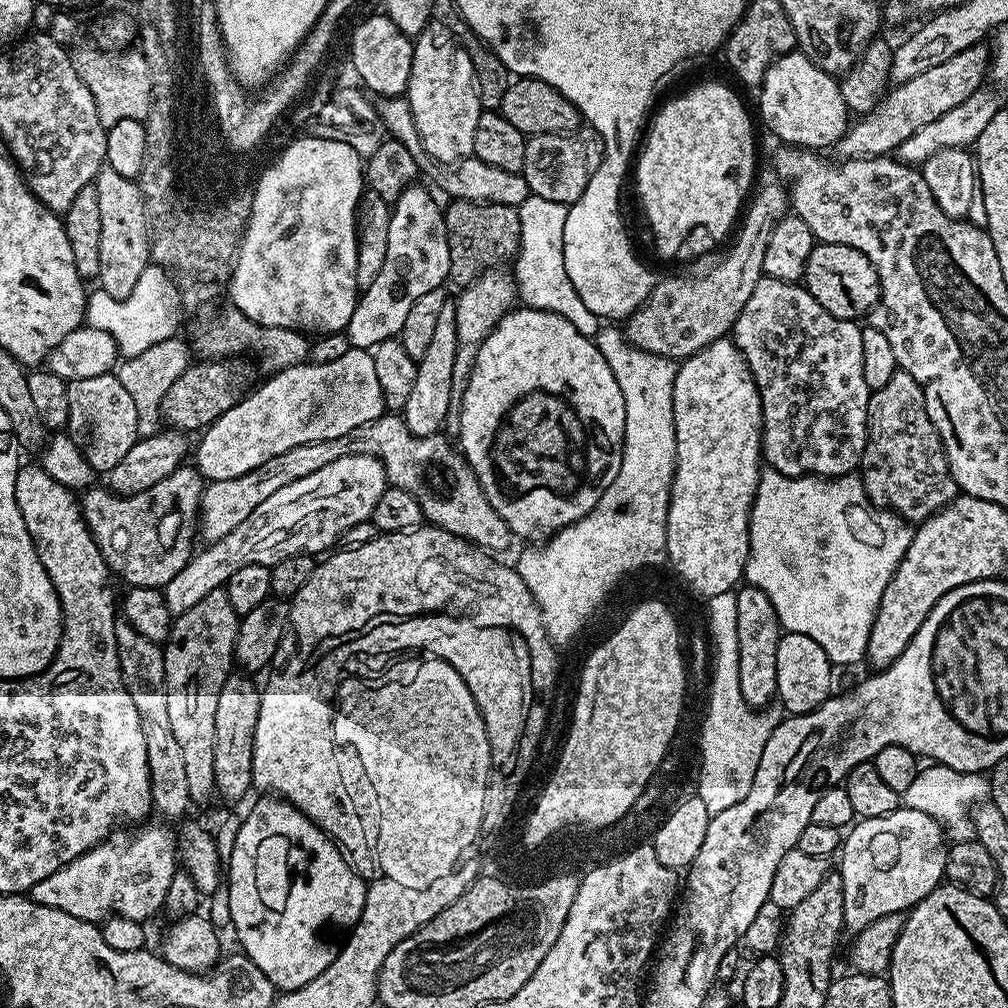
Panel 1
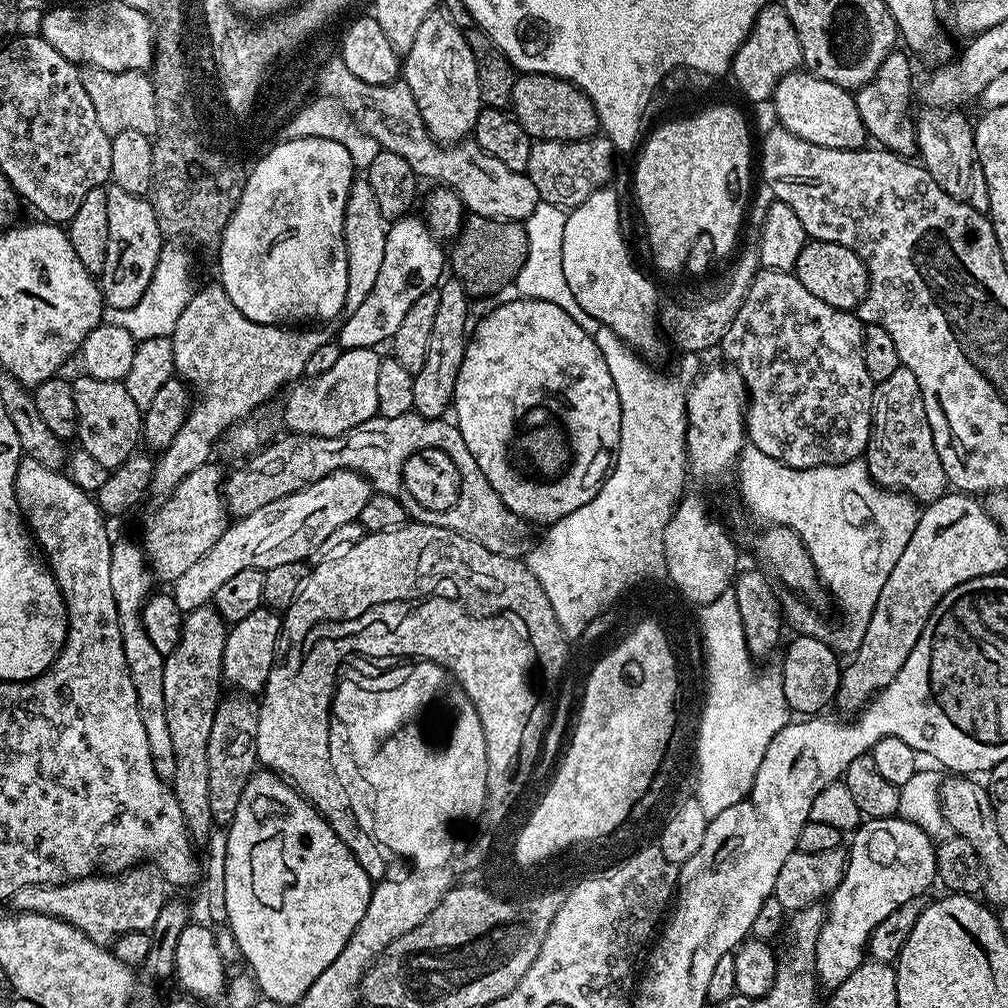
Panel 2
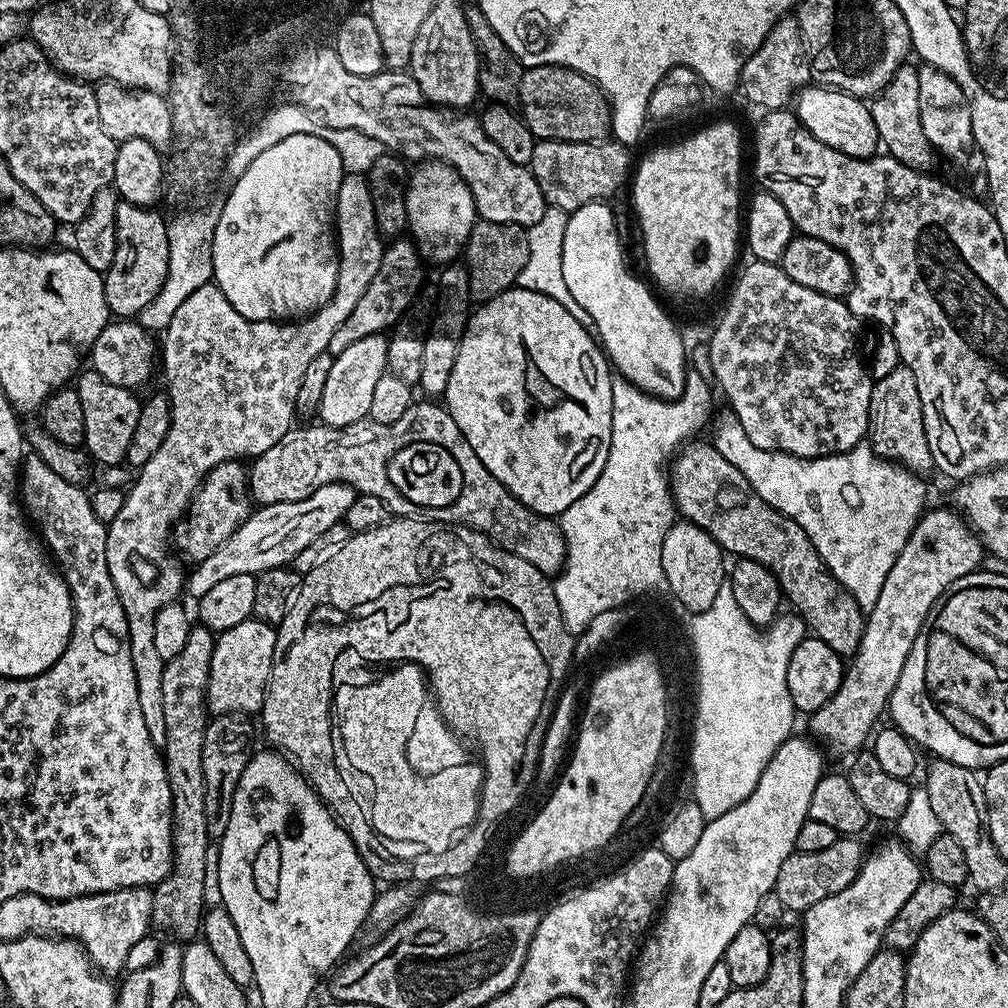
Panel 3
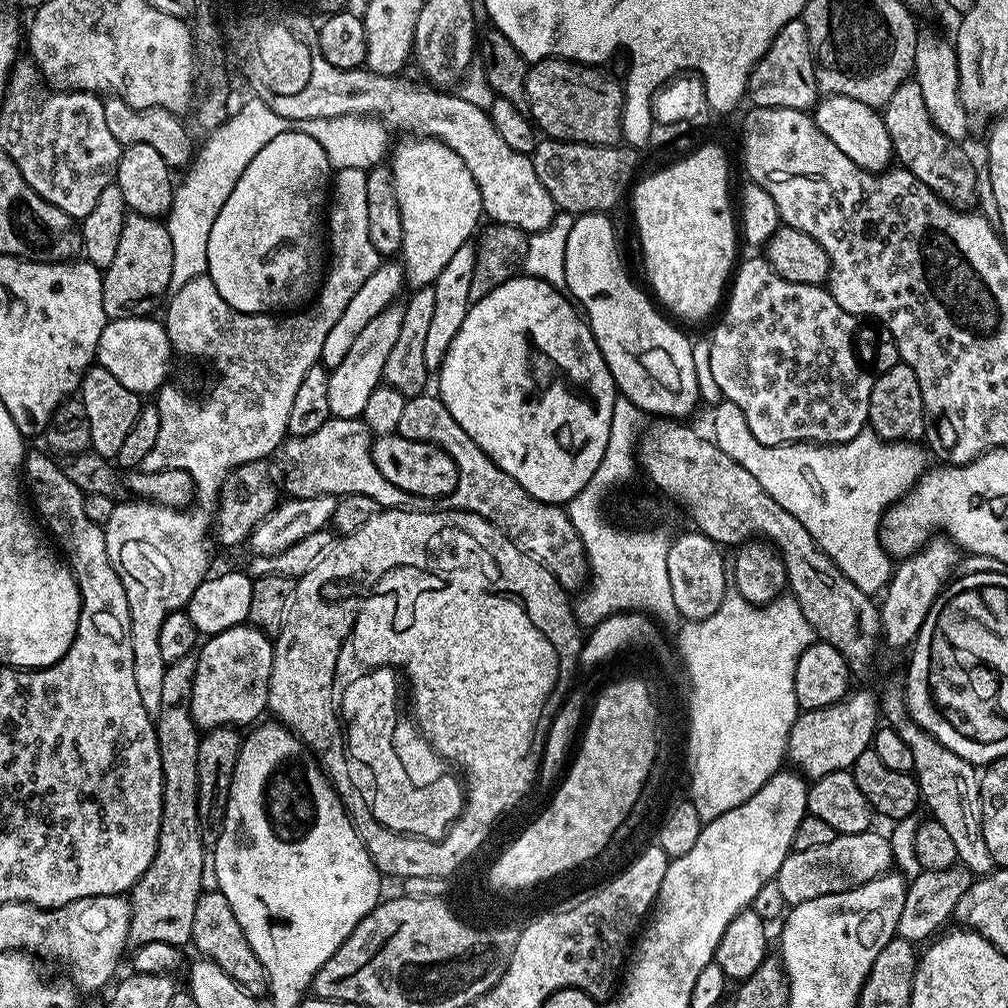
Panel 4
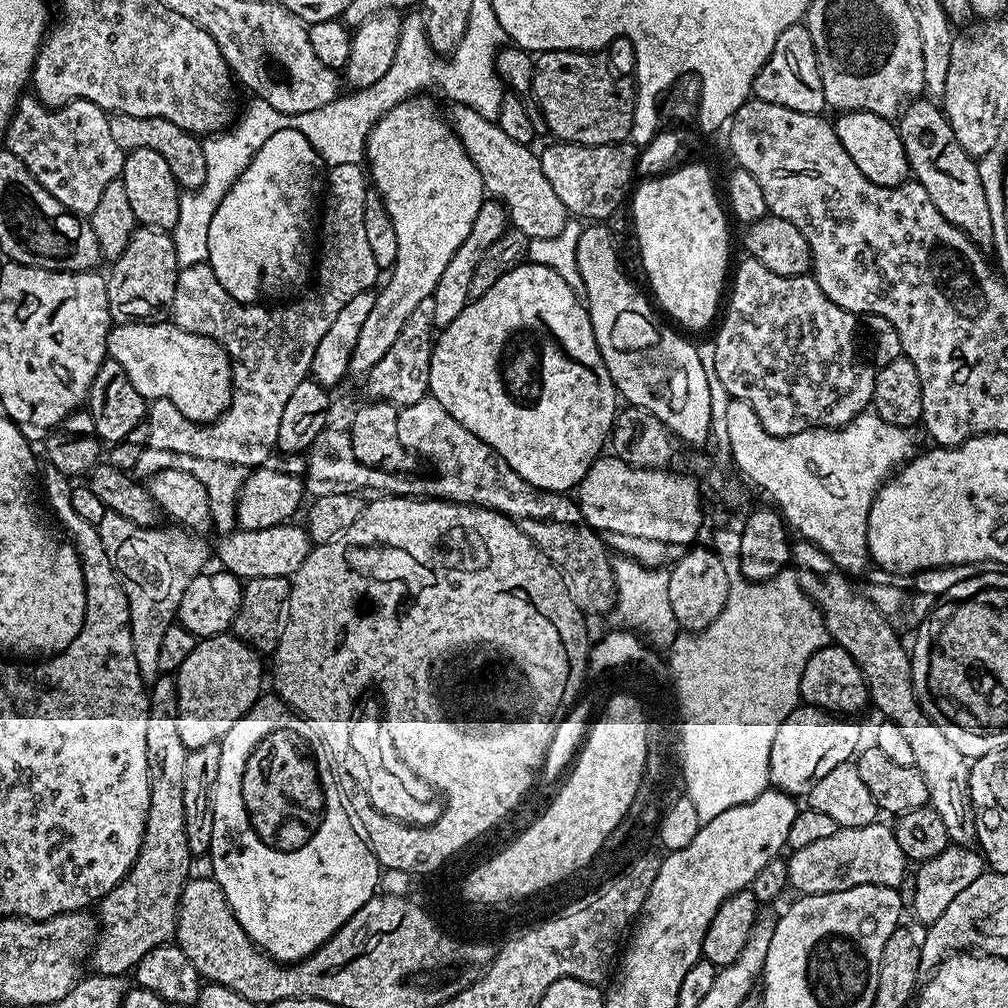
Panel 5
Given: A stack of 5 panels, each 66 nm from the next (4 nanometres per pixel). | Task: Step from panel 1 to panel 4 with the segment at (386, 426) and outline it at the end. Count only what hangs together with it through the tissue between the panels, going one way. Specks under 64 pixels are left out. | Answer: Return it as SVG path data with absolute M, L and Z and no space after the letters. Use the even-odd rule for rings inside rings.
M421 394L411 397L402 410L396 432L407 440L425 440L427 444L436 444L454 458L460 477L456 483L455 499L460 499L459 511L473 512L486 518L496 528L501 528L504 535L510 537L522 551L539 560L549 568L554 578L565 590L580 590L585 587L589 575L588 556L584 552L584 543L574 528L574 522L567 511L558 504L538 502L506 470L502 470L472 439L458 422L446 410L439 395ZM329 417L329 420L326 423L323 423L322 426L318 428L314 433L308 434L306 436L293 436L289 437L283 444L280 455L282 454L282 458L284 460L282 464L282 482L284 484L285 490L288 492L287 495L290 495L293 499L305 500L306 498L314 498L320 496L349 496L350 494L364 494L368 498L373 498L375 500L377 507L381 509L386 509L393 507L396 500L392 500L392 483L384 477L380 471L374 466L373 458L372 458L372 450L371 450L371 441L372 435L367 427L363 424L361 419L338 419L336 417Z

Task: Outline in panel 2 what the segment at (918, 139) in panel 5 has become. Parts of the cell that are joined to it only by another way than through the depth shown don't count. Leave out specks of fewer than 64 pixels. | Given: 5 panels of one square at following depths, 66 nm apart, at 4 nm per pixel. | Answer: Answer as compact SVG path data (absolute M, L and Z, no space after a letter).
M892 51L884 59L874 78L854 92L858 114L862 114L862 122L869 137L879 147L905 158L911 157L917 151L916 122L913 113L908 113L912 108L912 64L908 57L907 51Z

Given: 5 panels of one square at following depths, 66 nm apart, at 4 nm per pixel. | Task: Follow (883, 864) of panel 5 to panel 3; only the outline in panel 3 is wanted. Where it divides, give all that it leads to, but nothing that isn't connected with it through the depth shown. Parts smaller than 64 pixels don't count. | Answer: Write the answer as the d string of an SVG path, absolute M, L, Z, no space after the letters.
M838 838L834 846L829 846L827 850L791 852L786 862L782 862L782 870L778 870L774 889L778 902L782 902L789 913L803 914L822 902L822 898L830 898L846 890L846 886L850 886L850 882L854 882L854 878L860 873L866 859L866 848L864 852L858 841L856 838Z

